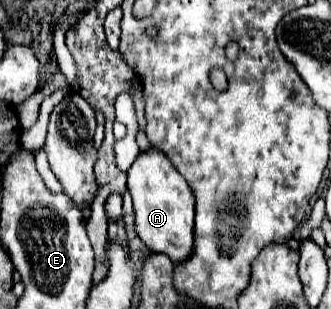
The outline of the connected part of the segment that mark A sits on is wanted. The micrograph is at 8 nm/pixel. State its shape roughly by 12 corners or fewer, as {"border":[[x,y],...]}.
{"border":[[156,147],[128,169],[136,231],[174,263],[192,253],[194,193]]}

